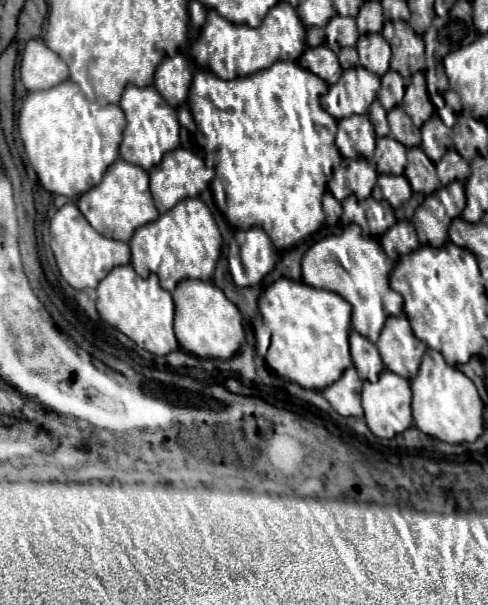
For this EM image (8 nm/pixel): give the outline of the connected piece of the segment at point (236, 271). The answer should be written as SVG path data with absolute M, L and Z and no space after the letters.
M262 228L238 230L236 242L230 244L227 256L229 272L234 284L238 287L260 284L276 264L276 250L268 234Z

